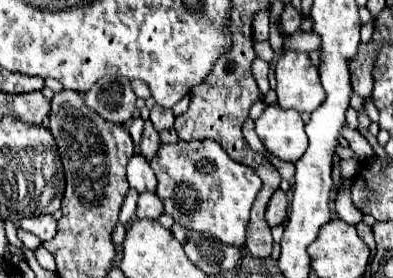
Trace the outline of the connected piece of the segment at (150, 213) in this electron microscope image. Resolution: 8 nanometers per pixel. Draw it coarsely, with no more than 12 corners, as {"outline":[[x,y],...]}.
{"outline":[[154,192],[140,194],[136,216],[154,218],[162,214]]}

